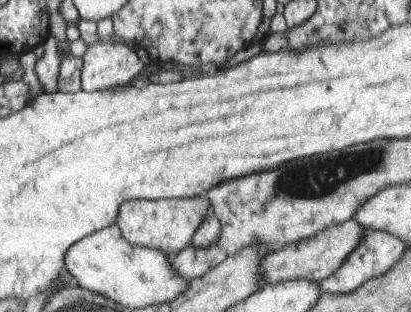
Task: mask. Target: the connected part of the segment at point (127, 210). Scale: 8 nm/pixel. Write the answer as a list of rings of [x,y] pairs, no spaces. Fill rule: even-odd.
[[[204,194],[181,199],[130,199],[121,204],[116,223],[121,228],[121,235],[129,240],[131,245],[157,248],[167,255],[172,255],[192,244],[197,228],[206,216],[211,214],[211,207],[212,204]]]

